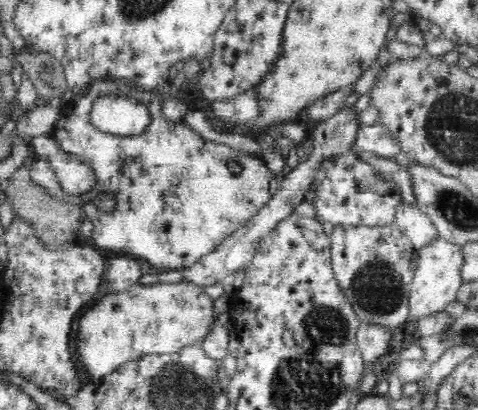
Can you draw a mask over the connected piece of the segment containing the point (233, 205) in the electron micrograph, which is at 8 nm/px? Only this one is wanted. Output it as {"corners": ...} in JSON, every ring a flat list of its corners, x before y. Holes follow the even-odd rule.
{"corners":[[95,81,86,92,74,96,69,104,61,107,53,135,63,150,74,154,82,163,92,168,95,184,83,195,67,195,58,182,55,171,41,158,35,158,30,170,33,183,45,189,52,202,76,203,83,208,88,229,87,241,97,249,133,254,137,259,147,260,147,264,155,266,159,272,187,268,205,254,213,252,217,245,223,242,223,238,235,232,240,226,245,226,271,198,269,181,275,173,267,168,260,156,252,156,226,144,205,140,188,125,171,121,163,114,159,93,144,93,136,87,131,88,126,82],[104,96,133,98,143,103,153,122,139,136,117,136,101,132,90,121,90,113,93,102],[228,160,236,161,242,167,242,171,239,174,229,171],[102,193,111,193,116,201,115,208,110,212,100,211,99,207,92,203],[168,193,179,199,177,210,165,201,164,197]]}

